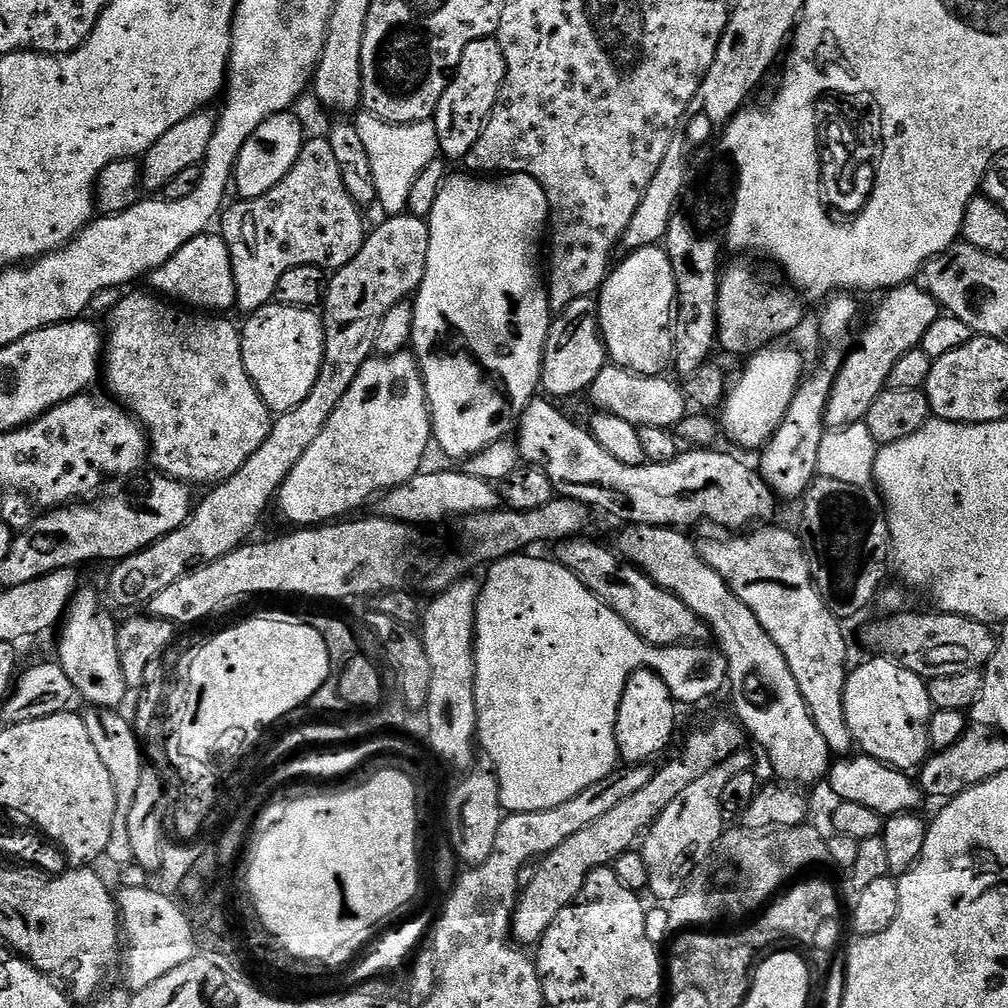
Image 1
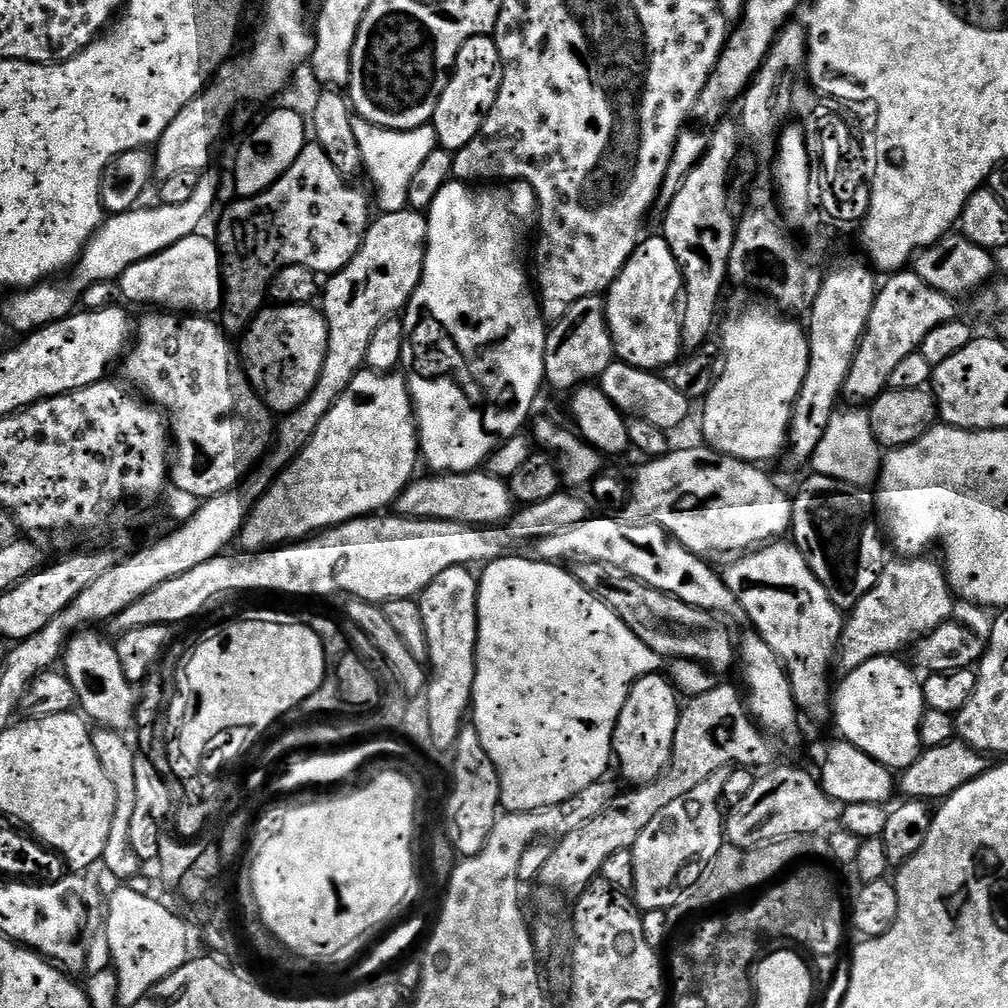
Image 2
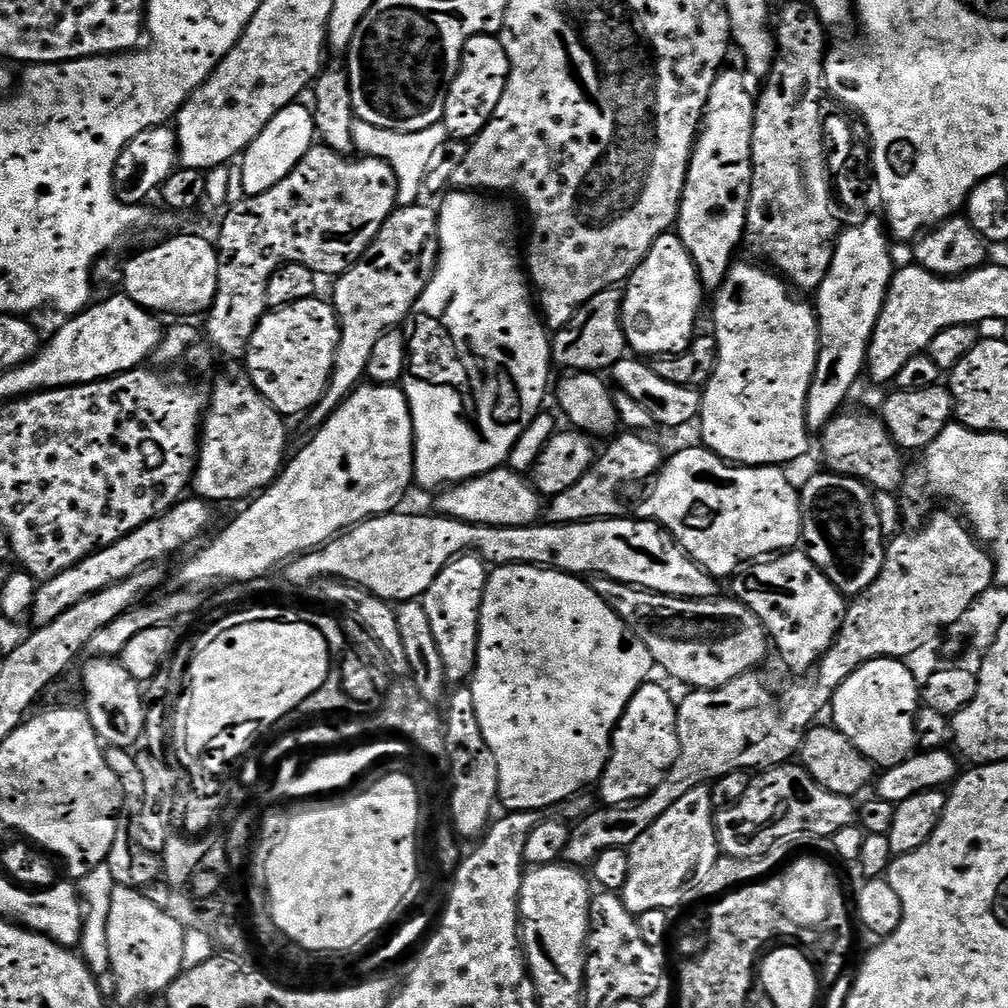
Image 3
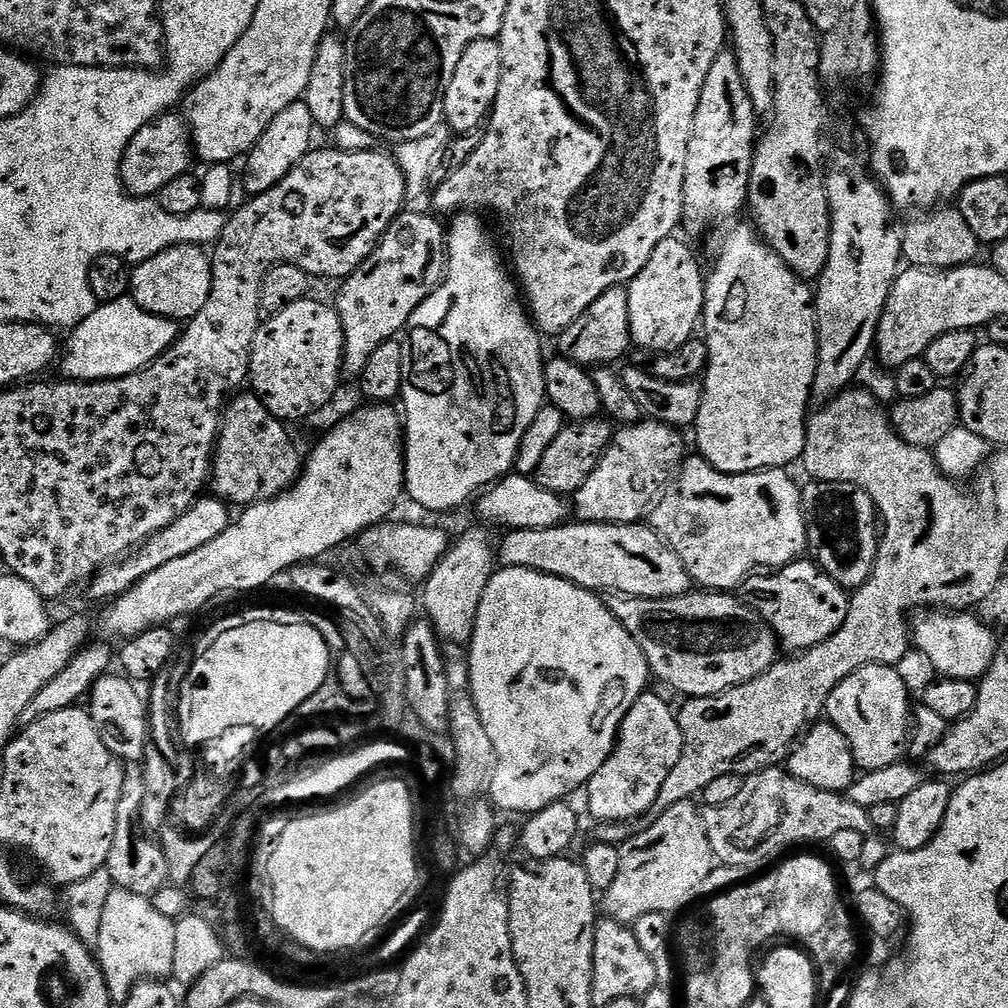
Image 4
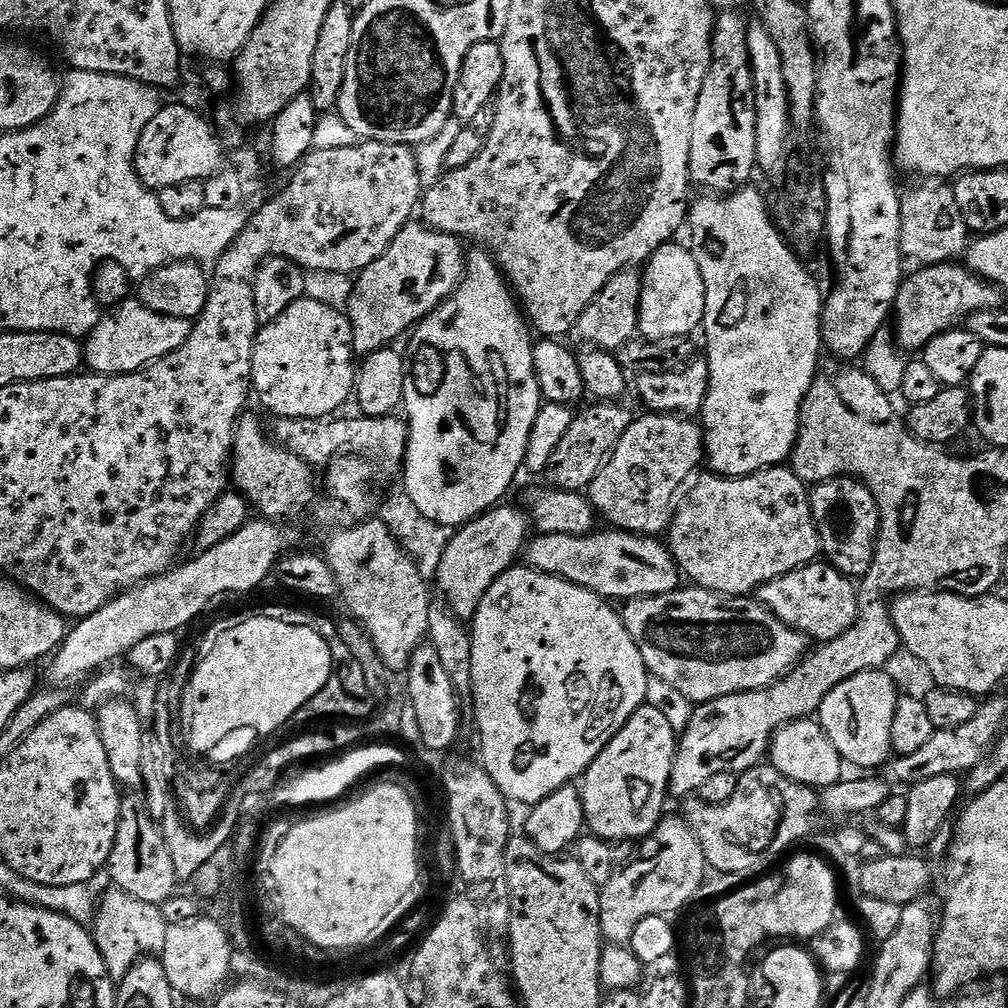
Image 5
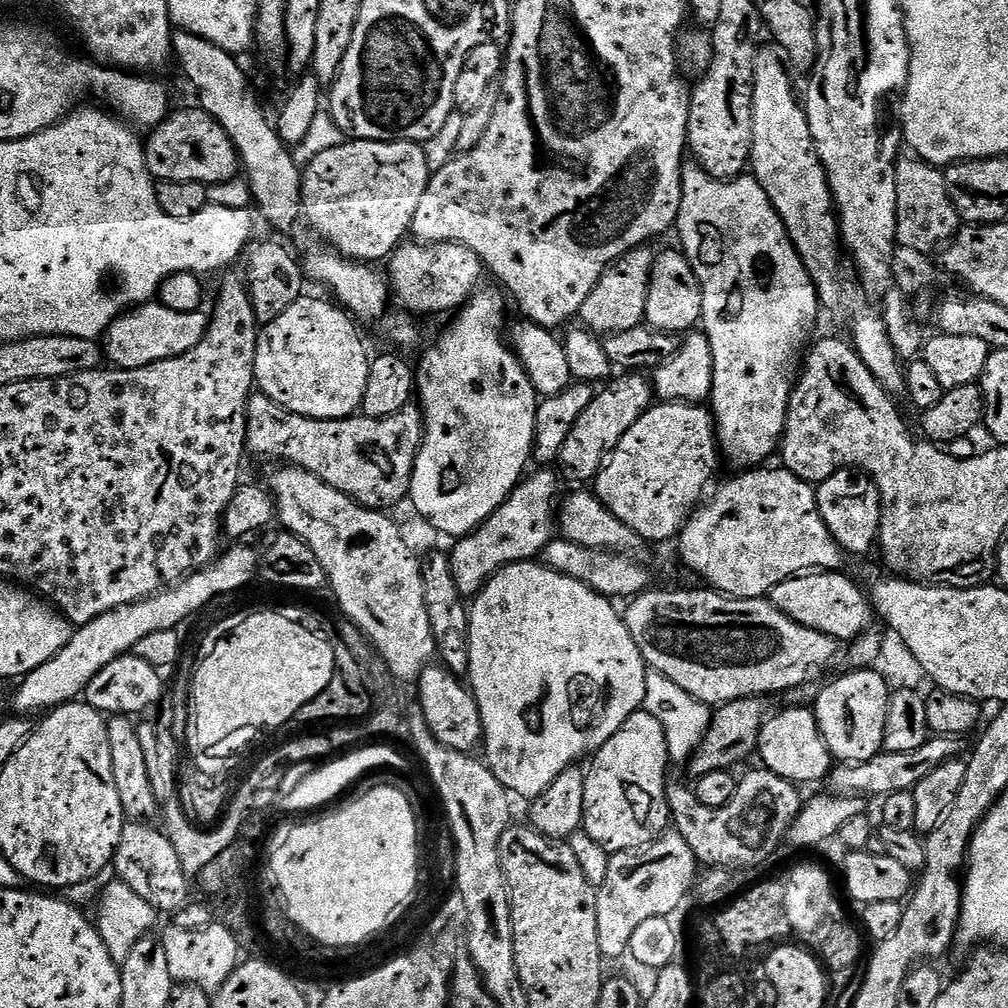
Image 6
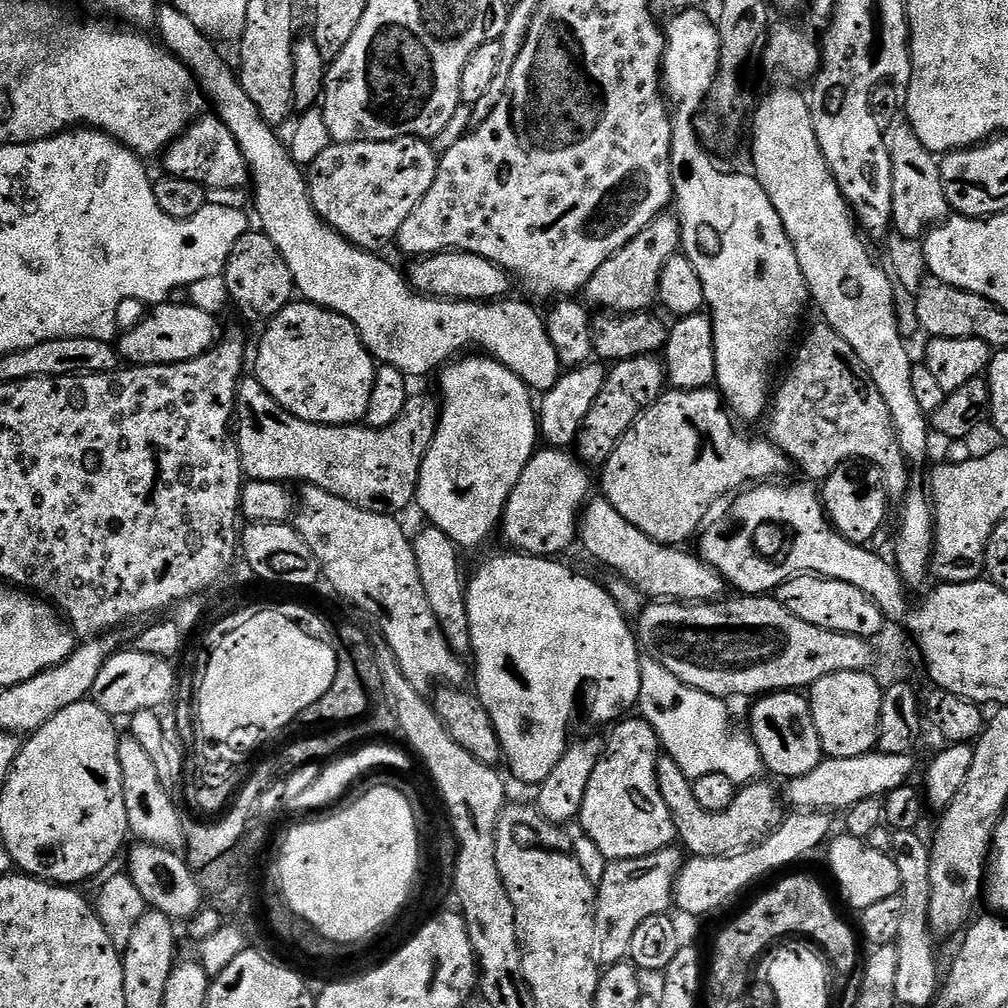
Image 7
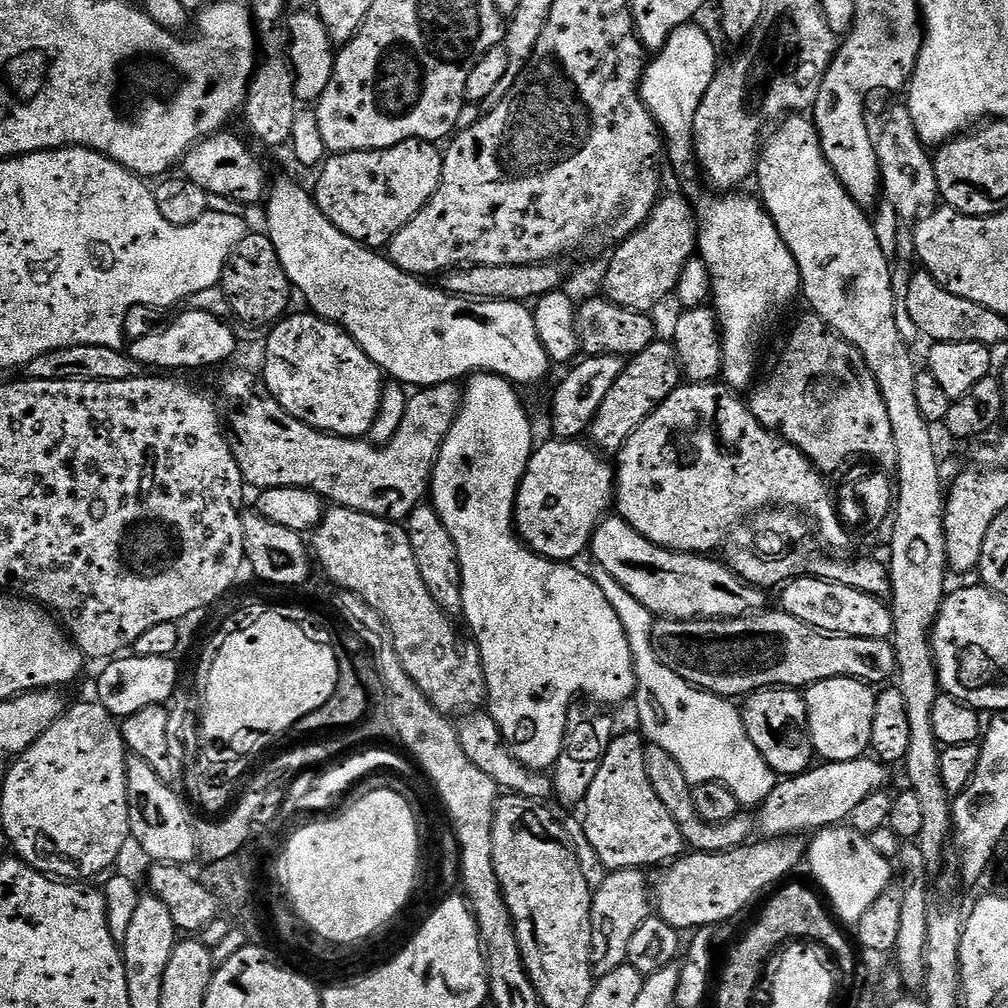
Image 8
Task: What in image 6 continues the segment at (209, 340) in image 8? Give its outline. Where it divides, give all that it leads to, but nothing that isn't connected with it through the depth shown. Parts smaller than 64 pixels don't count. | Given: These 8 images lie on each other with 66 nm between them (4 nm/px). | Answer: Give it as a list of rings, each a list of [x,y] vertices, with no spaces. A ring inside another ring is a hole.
[[[161,302],[133,307],[117,316],[102,337],[107,363],[120,370],[141,368],[171,356],[186,354],[186,350],[194,350],[194,346],[202,342],[208,329],[208,321],[209,317],[203,311],[179,313],[178,310],[168,309]]]

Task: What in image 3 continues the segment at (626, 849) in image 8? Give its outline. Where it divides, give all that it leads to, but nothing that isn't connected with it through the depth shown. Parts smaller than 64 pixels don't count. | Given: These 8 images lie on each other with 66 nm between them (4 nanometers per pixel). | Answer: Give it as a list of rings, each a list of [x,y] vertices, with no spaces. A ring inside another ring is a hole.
[[[645,682],[637,690],[634,698],[626,706],[622,718],[616,723],[616,730],[612,733],[612,753],[608,756],[608,765],[600,775],[598,789],[605,805],[635,804],[638,800],[645,800],[666,778],[666,774],[674,766],[680,753],[678,742],[678,714],[676,713],[677,701],[660,684]]]

